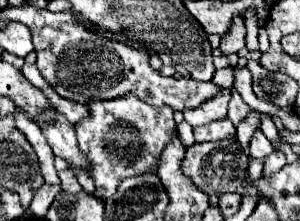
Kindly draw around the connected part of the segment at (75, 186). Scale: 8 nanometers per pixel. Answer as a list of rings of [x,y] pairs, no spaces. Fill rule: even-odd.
[[[70,168],[64,170],[64,172],[58,172],[58,176],[60,176],[60,180],[62,180],[62,190],[64,190],[64,192],[78,194],[78,192],[82,190],[82,186],[78,184],[78,180],[76,180],[76,176],[74,176],[74,172],[72,172]]]

